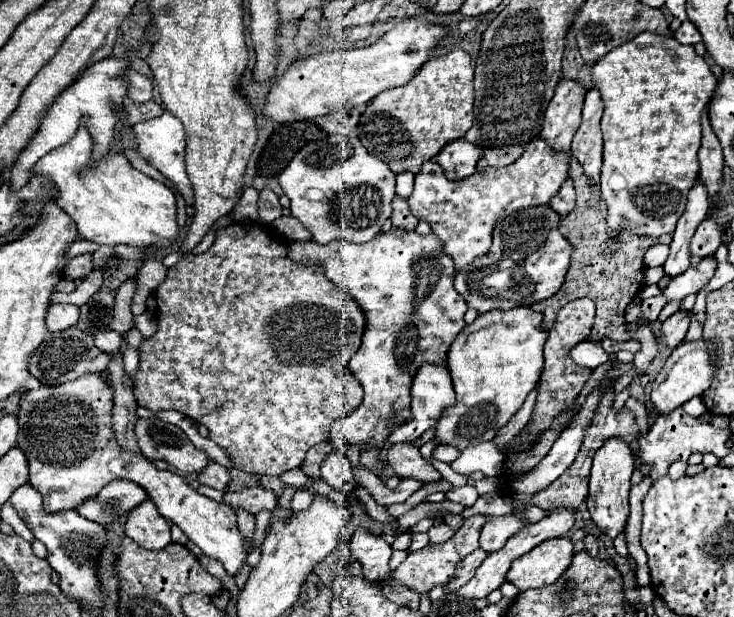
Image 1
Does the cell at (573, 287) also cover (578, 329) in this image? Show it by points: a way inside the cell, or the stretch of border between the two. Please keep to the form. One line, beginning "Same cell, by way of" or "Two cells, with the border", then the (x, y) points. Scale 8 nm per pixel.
Two cells, with the border (548, 330), (551, 330), (556, 321), (557, 313), (567, 303), (575, 299), (589, 298), (596, 305), (596, 315), (588, 340)

